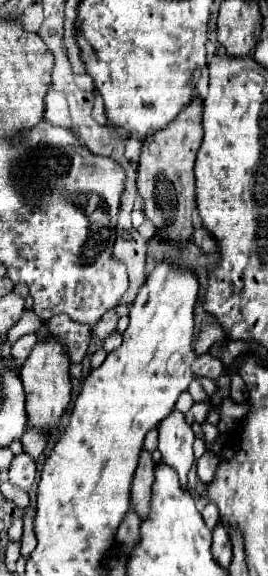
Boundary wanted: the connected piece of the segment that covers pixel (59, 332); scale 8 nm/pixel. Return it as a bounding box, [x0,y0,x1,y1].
[48,316,90,362]

